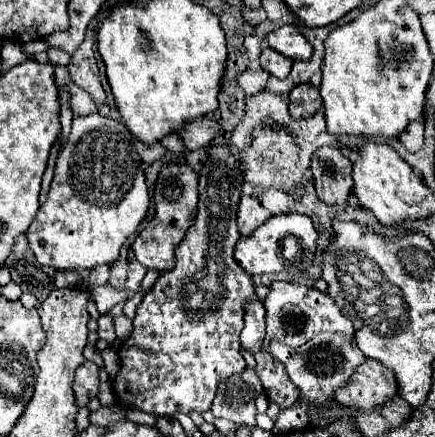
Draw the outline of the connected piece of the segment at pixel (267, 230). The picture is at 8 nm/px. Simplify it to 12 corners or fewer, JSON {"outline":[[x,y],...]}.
{"outline":[[302,213],[276,215],[240,237],[248,275],[302,273],[318,233]]}

